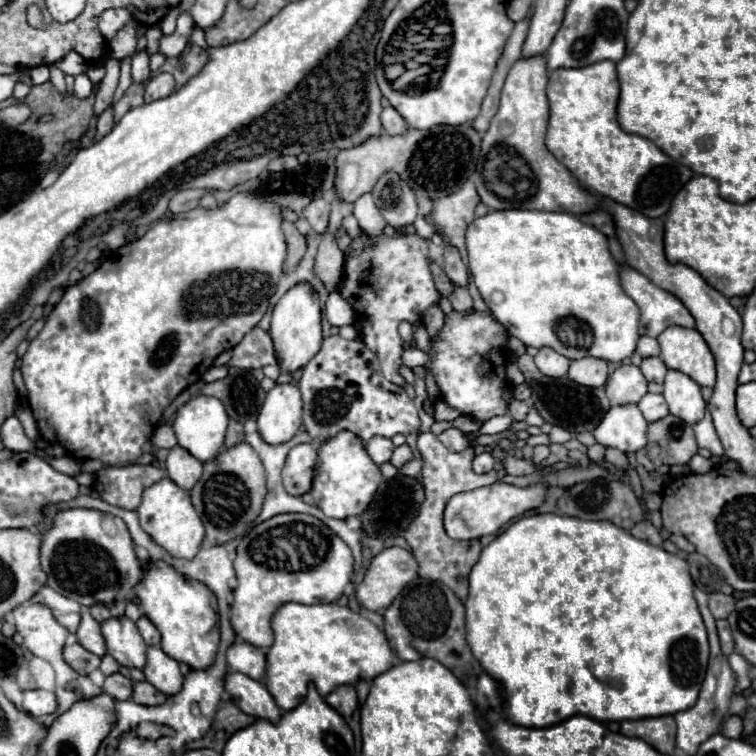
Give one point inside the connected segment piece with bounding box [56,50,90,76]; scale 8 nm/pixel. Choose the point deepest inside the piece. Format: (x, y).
(72, 64)

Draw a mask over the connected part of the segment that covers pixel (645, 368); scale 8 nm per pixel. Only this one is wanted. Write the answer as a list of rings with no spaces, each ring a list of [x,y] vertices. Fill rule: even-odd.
[[[644,358],[640,364],[640,370],[648,382],[658,382],[658,384],[664,382],[664,376],[668,372],[666,364],[660,358]]]

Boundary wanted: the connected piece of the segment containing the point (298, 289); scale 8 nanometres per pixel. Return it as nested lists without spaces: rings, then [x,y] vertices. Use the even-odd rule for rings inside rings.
[[[300,282],[292,286],[274,306],[272,312],[272,328],[270,336],[276,348],[276,356],[280,362],[280,368],[284,372],[296,372],[298,368],[306,366],[310,358],[320,350],[322,344],[322,310],[320,310],[320,300],[312,284]]]

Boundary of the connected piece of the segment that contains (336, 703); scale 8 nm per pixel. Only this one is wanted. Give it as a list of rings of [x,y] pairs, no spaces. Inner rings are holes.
[[[344,684],[344,686],[338,686],[336,690],[332,690],[328,696],[326,696],[326,702],[338,710],[342,716],[350,716],[354,712],[354,708],[358,706],[358,698],[356,698],[356,690],[352,684]]]

